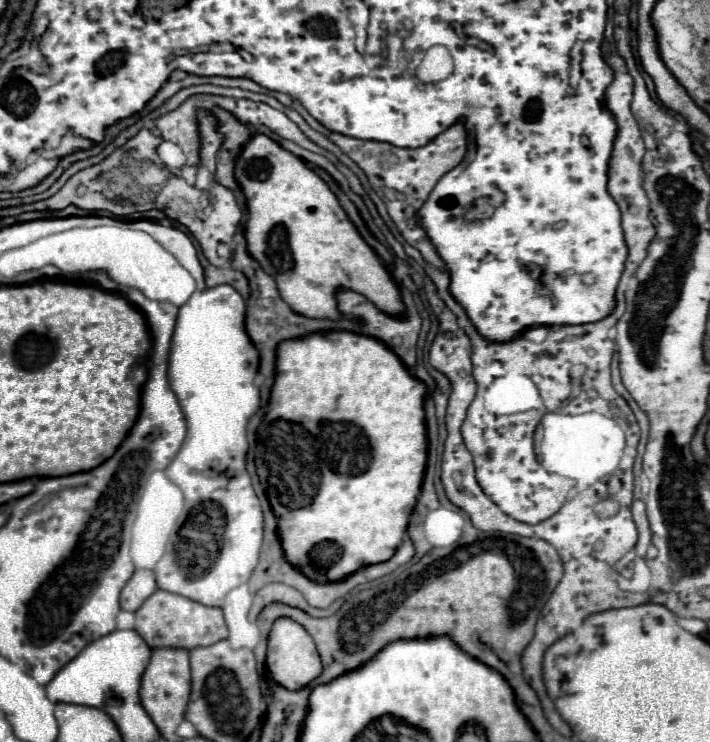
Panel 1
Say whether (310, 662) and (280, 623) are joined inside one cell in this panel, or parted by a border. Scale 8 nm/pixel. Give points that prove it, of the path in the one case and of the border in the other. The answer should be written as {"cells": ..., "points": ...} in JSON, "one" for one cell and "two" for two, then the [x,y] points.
{"cells":"one","points":[[291,643]]}

